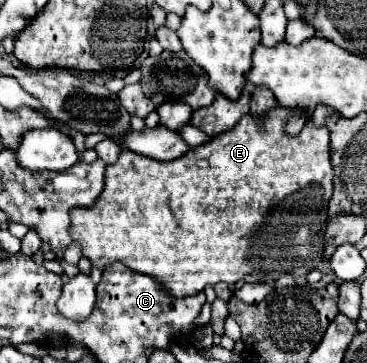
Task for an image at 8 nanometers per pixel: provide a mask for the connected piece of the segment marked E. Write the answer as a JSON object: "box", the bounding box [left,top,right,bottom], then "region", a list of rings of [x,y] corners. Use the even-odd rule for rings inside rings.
{"box":[71,106,333,296],"region":[[[277,106],[275,110],[265,112],[263,116],[245,114],[231,130],[213,136],[209,142],[189,148],[187,154],[179,156],[171,162],[159,162],[147,156],[141,156],[137,152],[123,150],[119,154],[119,160],[111,166],[107,166],[105,172],[105,188],[101,192],[101,198],[91,208],[73,208],[71,210],[71,234],[73,240],[81,244],[83,256],[91,260],[93,266],[103,270],[111,262],[121,262],[123,266],[131,268],[133,272],[149,274],[153,278],[159,278],[159,282],[169,290],[173,296],[191,296],[201,292],[207,284],[227,282],[235,284],[247,274],[253,272],[293,272],[293,270],[313,270],[323,260],[323,232],[327,226],[327,204],[333,194],[333,168],[331,168],[331,152],[329,152],[329,130],[325,126],[315,126],[311,122],[311,116],[307,116],[303,130],[297,136],[289,136],[285,132],[285,124],[293,114],[301,114],[301,110],[285,110]]]}

